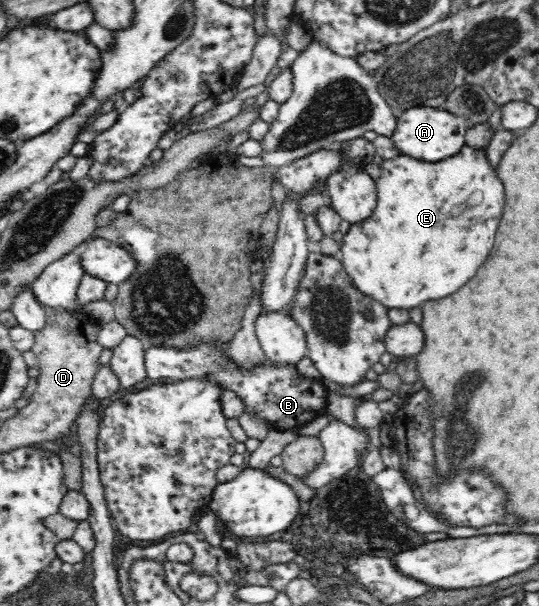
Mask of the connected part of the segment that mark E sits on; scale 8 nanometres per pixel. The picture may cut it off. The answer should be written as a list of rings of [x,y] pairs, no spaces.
[[[466,143],[460,154],[450,156],[442,160],[442,162],[422,162],[422,160],[414,160],[408,155],[401,155],[394,157],[392,160],[385,160],[381,164],[381,174],[378,182],[375,182],[377,188],[378,206],[374,208],[374,214],[370,220],[366,220],[366,224],[352,224],[351,229],[344,235],[343,243],[340,245],[340,258],[343,262],[344,268],[352,281],[354,286],[364,295],[370,296],[382,305],[391,308],[414,308],[425,303],[426,300],[440,300],[446,298],[450,294],[454,294],[456,290],[460,290],[474,274],[476,270],[484,264],[484,260],[488,258],[492,246],[494,246],[494,236],[498,232],[500,220],[502,220],[502,212],[506,206],[506,192],[504,192],[504,184],[496,174],[496,168],[490,164],[488,156],[486,156],[486,148],[481,149],[470,147]]]

